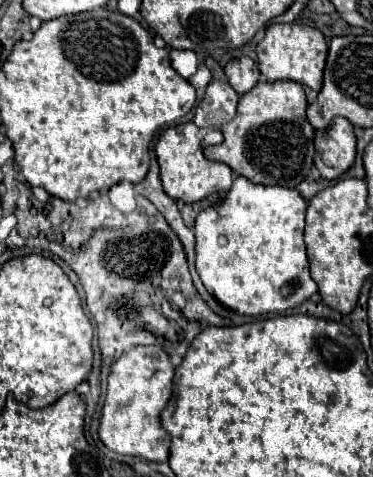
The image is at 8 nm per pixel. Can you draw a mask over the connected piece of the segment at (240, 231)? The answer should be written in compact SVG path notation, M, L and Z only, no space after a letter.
M237 176L217 206L205 208L195 218L195 268L207 292L223 306L237 314L259 316L283 312L303 304L317 292L317 284L309 274L309 260L303 242L307 202L295 188L259 186Z

